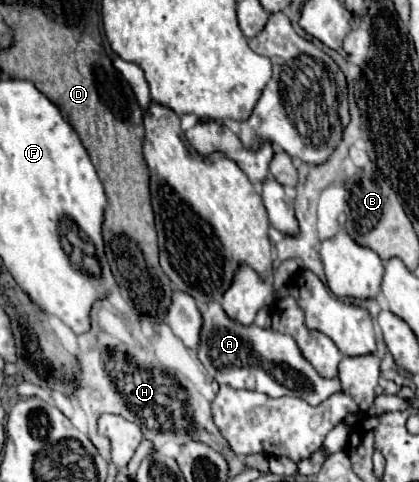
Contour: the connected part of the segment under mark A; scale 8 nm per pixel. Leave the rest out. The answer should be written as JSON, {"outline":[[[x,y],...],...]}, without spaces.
{"outline":[[[217,300],[207,302],[201,308],[201,316],[203,316],[203,328],[197,356],[205,366],[207,374],[219,384],[265,392],[273,398],[299,396],[313,406],[341,390],[339,378],[325,380],[315,372],[315,368],[301,356],[291,336],[275,332],[271,328],[259,328],[255,324],[249,326],[239,324],[237,320],[231,320],[223,312],[221,302]]]}

